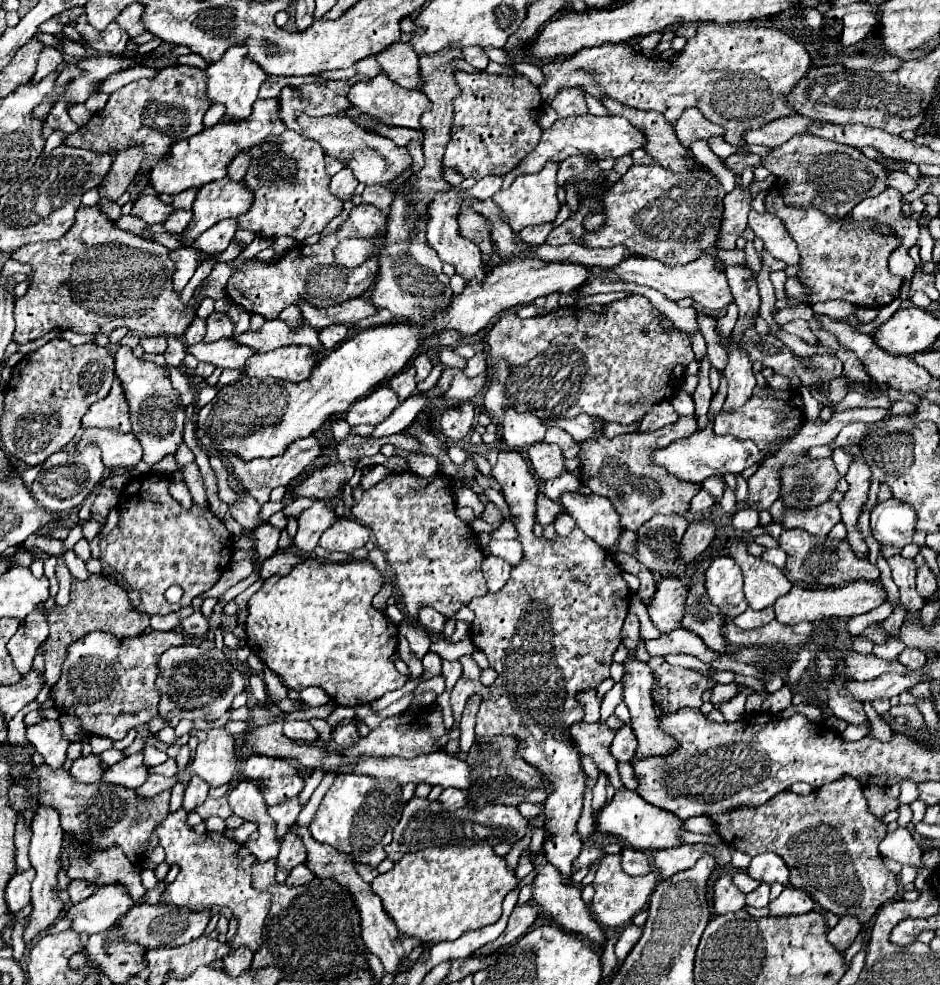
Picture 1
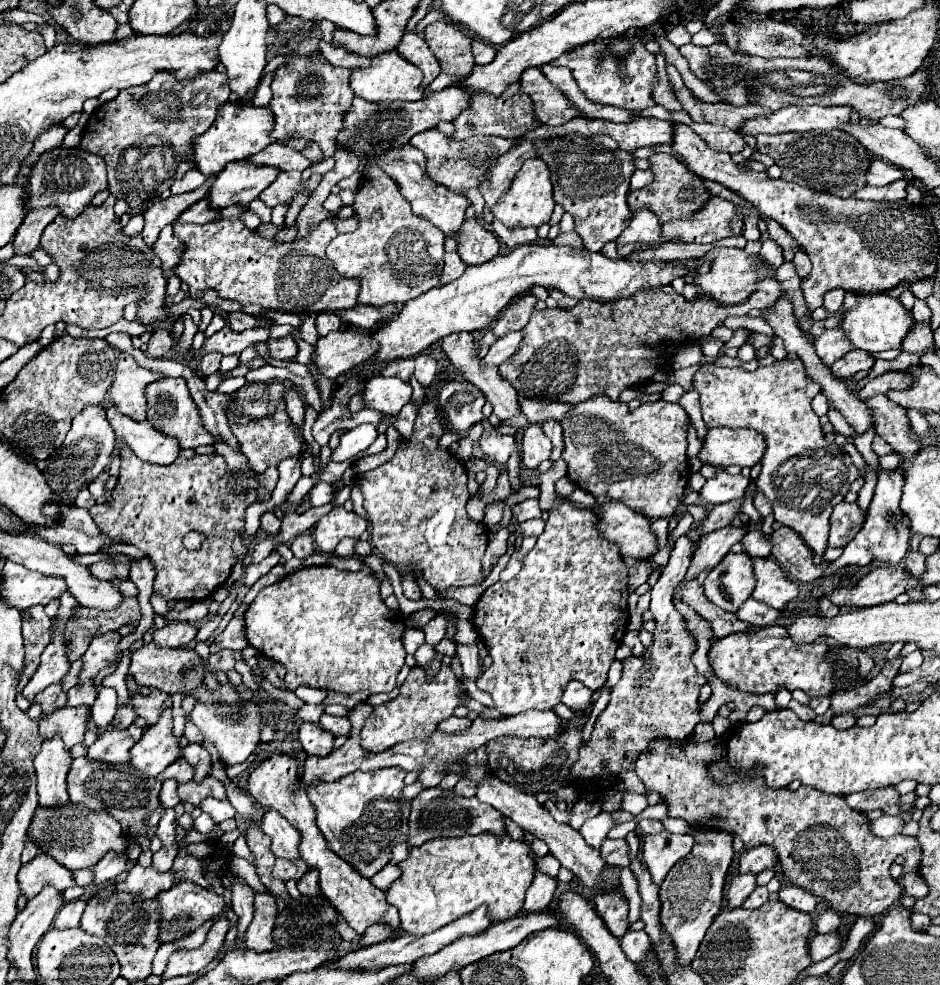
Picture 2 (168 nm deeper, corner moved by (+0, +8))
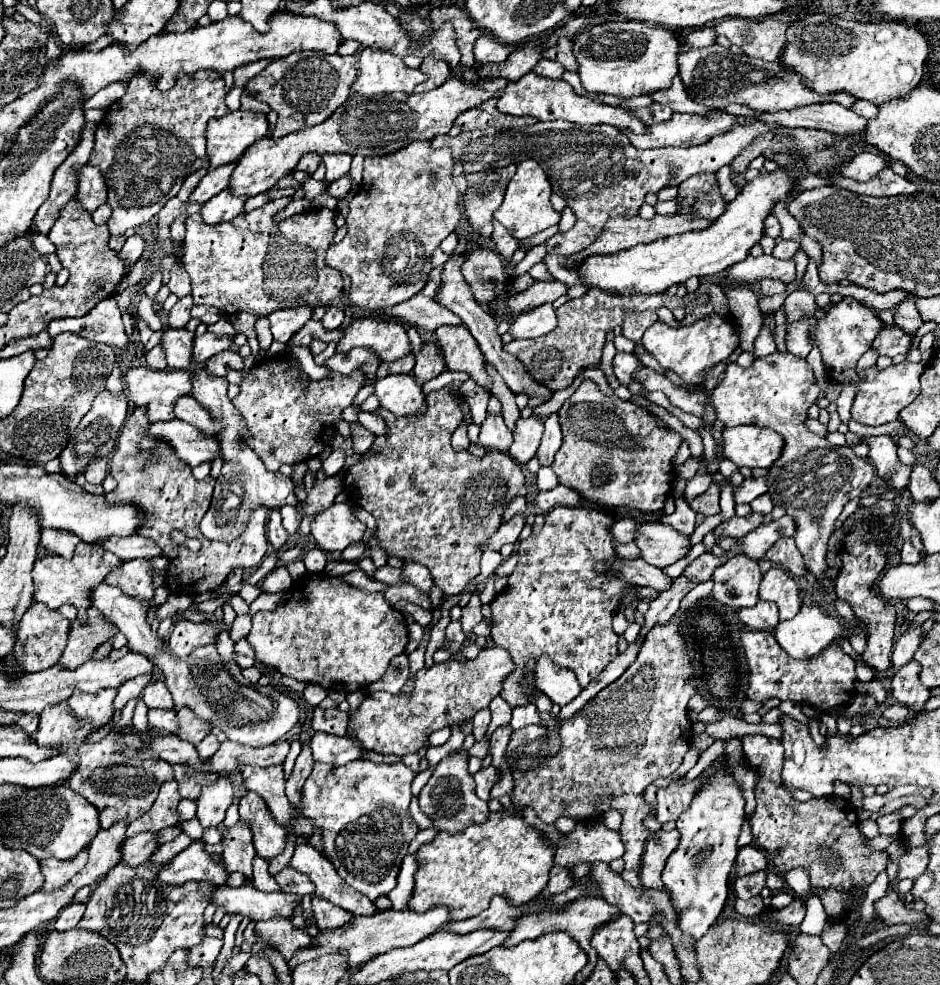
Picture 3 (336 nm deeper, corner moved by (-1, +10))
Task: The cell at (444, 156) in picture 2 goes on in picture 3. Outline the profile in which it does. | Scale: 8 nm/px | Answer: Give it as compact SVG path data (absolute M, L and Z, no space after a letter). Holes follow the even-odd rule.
M566 120L538 122L534 126L522 126L512 130L478 130L478 132L460 132L458 136L438 136L430 140L430 146L442 148L450 146L454 160L464 168L464 174L474 174L486 168L502 168L508 164L518 164L522 160L536 160L550 178L552 192L562 196L566 204L576 214L576 224L568 232L558 232L546 240L548 254L570 256L578 254L598 238L602 226L610 218L632 218L638 214L644 204L646 192L658 192L668 184L680 184L692 174L698 172L718 172L722 166L730 164L750 142L758 136L778 128L770 122L748 120L738 122L734 130L712 138L710 142L694 148L658 148L658 150L638 150L628 138L614 130L612 126L578 126ZM670 170L676 170L676 176L670 176Z

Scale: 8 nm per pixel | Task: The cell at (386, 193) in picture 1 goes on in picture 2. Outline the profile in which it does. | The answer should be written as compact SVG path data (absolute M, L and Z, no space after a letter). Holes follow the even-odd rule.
M377 164L365 168L361 188L355 194L353 202L355 216L359 220L359 228L351 234L337 236L327 246L327 258L333 262L333 268L343 278L357 278L361 282L357 302L363 306L385 306L385 304L405 304L423 292L439 286L439 278L443 272L443 232L435 228L429 220L413 214L409 200L397 188L397 182L389 178Z

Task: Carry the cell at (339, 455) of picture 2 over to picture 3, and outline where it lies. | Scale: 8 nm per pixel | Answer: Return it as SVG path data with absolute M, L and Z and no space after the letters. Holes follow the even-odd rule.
M336 448L336 450L332 450L332 454L324 460L324 472L326 472L326 476L334 476L334 474L338 474L340 470L342 470L342 466L344 466L344 460L346 460L346 454L344 454L344 450L340 450L340 448Z

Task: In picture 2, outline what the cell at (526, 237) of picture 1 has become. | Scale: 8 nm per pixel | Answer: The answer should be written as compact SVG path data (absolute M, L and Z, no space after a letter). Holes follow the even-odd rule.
M493 222L491 224L493 232L497 234L497 238L509 248L517 248L517 246L523 246L523 244L531 244L537 240L537 230L535 228L507 228L505 224L501 222Z

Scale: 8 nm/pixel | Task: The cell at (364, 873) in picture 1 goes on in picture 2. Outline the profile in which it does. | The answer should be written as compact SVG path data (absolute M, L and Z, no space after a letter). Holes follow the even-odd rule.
M387 864L381 872L377 872L377 876L373 876L373 884L379 888L379 890L389 890L389 886L401 876L401 870L397 864Z

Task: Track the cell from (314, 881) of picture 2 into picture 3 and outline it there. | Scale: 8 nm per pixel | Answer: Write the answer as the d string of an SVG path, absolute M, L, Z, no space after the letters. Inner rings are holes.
M312 894L312 908L318 920L318 928L338 928L352 920L352 914L346 914L346 910L326 902L324 898L318 898L316 894Z

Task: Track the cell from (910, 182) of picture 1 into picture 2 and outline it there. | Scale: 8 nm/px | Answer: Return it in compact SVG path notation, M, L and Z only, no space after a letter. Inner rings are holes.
M873 160L869 170L867 170L867 176L865 176L865 182L869 186L887 186L895 180L903 178L903 170L897 168L895 164L889 164L885 160Z

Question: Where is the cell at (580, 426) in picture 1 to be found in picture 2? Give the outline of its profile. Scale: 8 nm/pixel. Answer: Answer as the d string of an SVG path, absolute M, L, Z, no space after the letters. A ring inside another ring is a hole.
M519 394L519 406L531 424L543 424L545 420L559 422L561 416L565 416L565 412L569 410L569 404L551 402L551 400L531 400L531 398L521 396L521 394Z

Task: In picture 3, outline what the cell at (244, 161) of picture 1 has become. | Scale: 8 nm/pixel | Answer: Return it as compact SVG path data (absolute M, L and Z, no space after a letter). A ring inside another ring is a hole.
M304 154L300 160L298 160L298 164L296 164L296 168L294 170L304 170L304 172L314 172L316 170L316 166L320 164L320 156L318 154Z

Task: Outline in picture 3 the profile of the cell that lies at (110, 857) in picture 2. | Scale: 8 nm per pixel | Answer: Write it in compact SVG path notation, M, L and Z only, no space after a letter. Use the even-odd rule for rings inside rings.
M150 832L136 834L122 842L122 846L120 846L122 860L120 862L126 862L126 866L144 864L154 850L156 850L156 834L150 834Z

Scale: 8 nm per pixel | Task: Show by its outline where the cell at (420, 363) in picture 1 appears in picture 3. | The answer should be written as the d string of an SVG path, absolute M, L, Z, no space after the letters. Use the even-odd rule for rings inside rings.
M430 342L430 344L424 344L422 352L416 356L416 366L414 366L412 374L418 384L424 384L424 382L436 378L440 372L444 372L444 368L446 368L446 364L444 364L442 352L438 350L438 346L434 346Z

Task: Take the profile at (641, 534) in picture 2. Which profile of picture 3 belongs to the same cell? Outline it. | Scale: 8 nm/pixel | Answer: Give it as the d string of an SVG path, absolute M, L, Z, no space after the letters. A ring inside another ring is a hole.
M642 520L636 528L636 546L640 548L640 556L658 568L666 568L688 554L690 544L688 536L678 534L674 528L662 522Z

